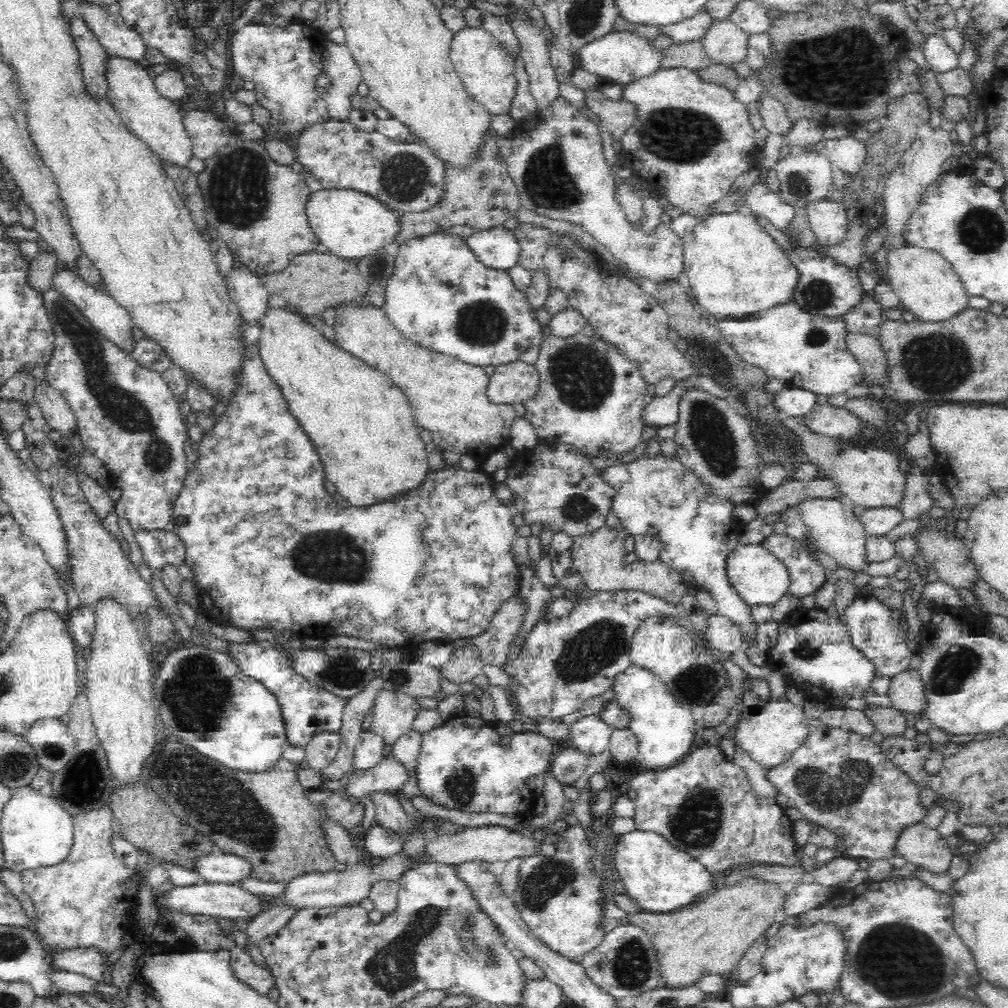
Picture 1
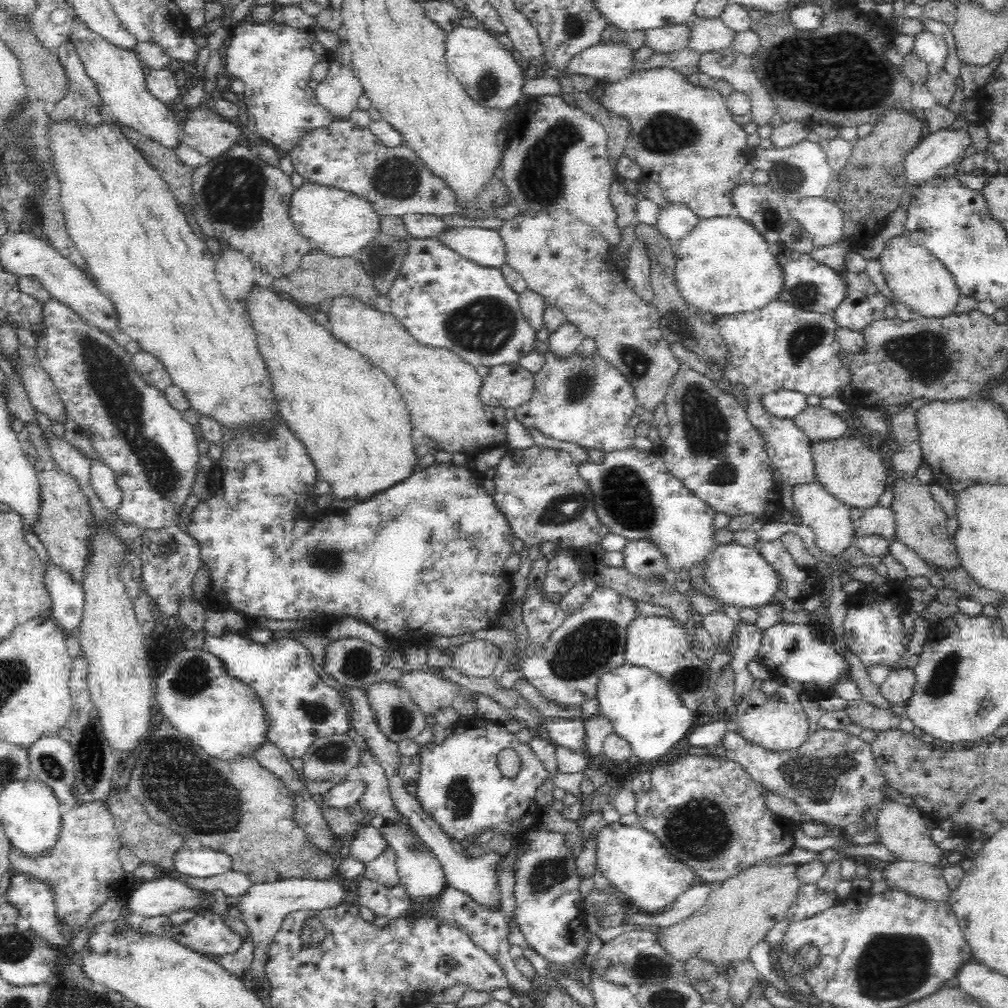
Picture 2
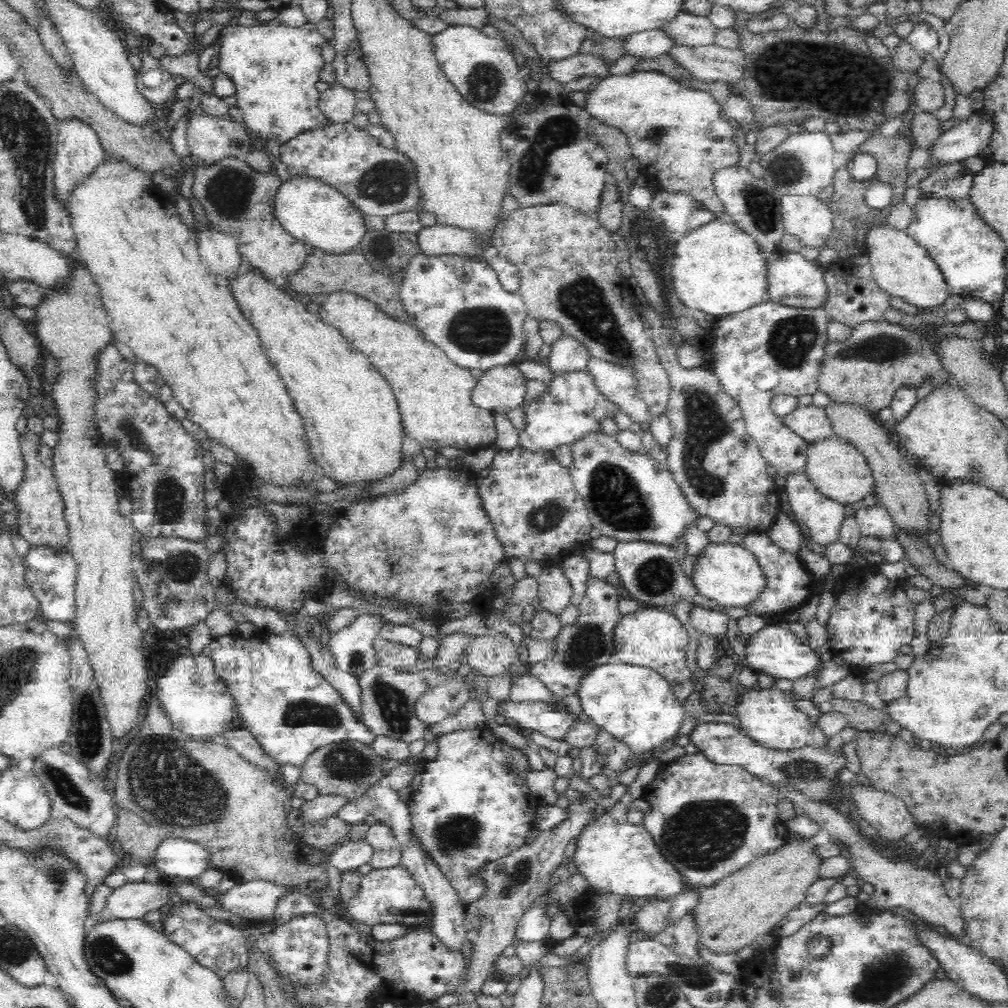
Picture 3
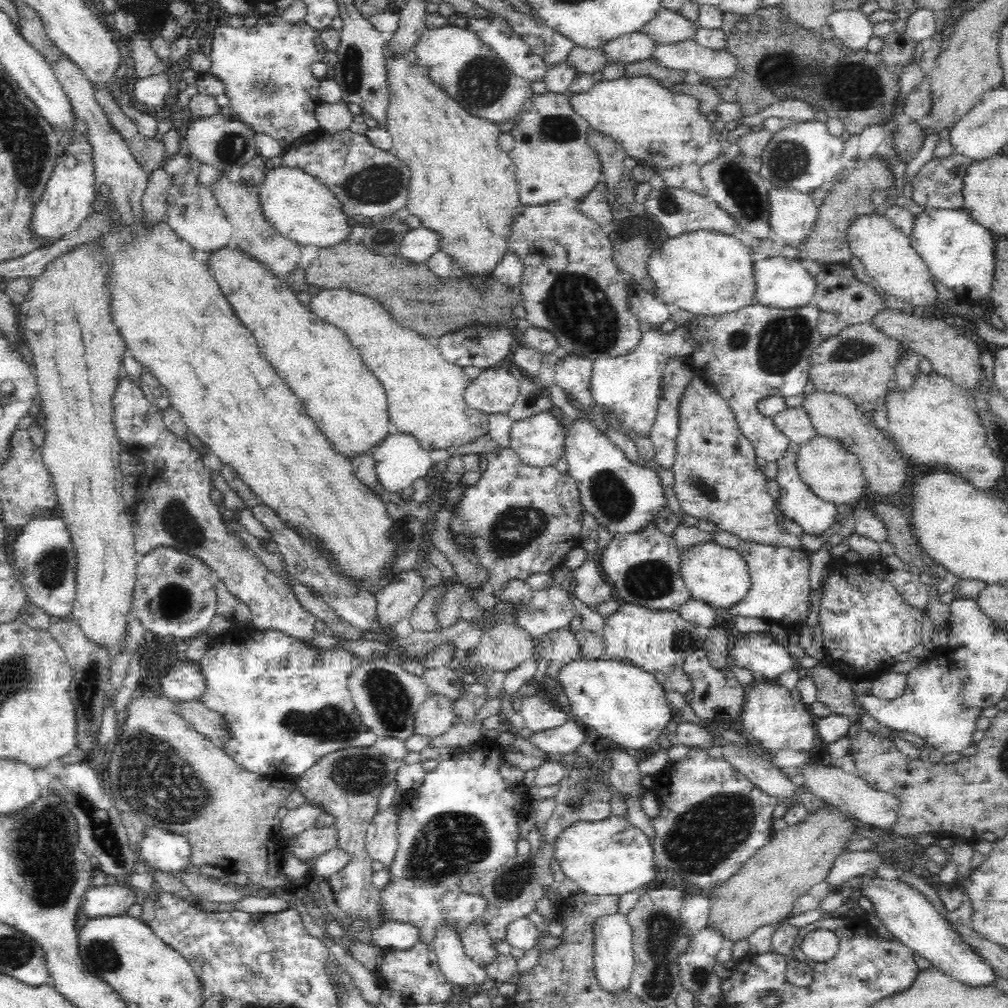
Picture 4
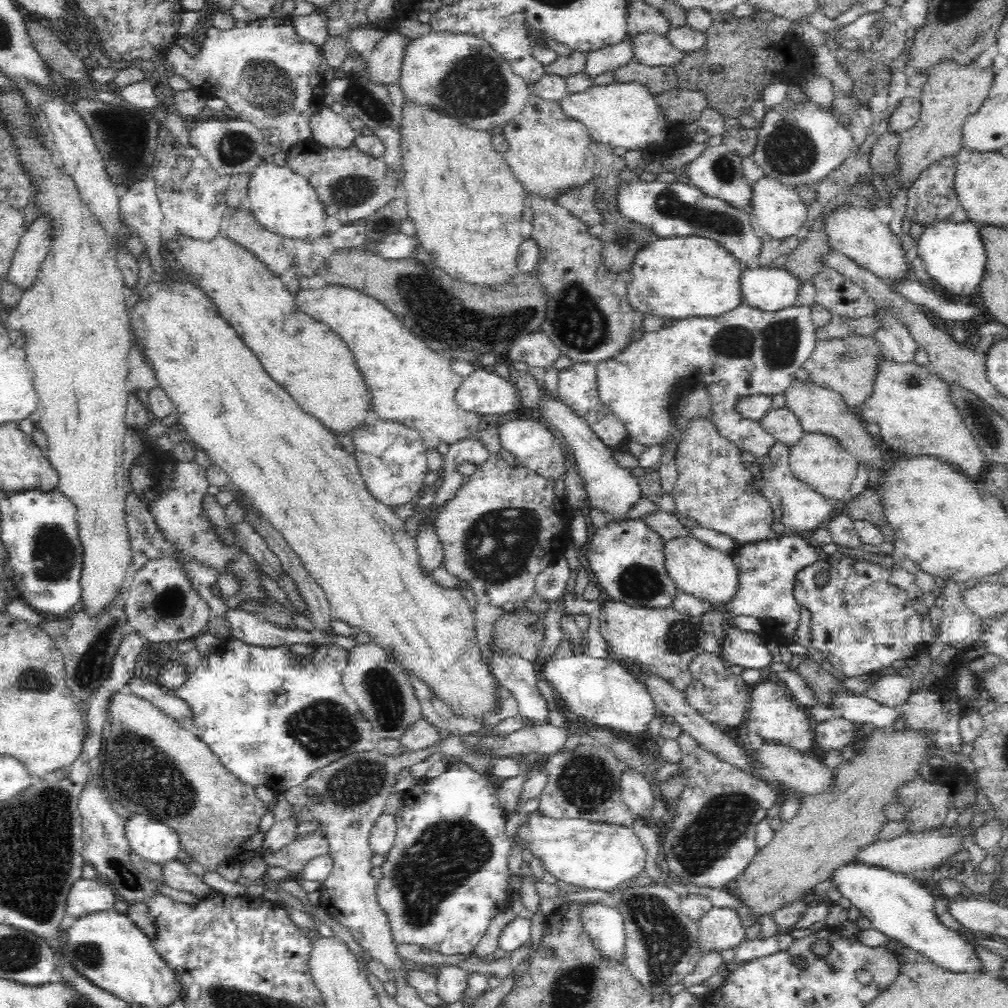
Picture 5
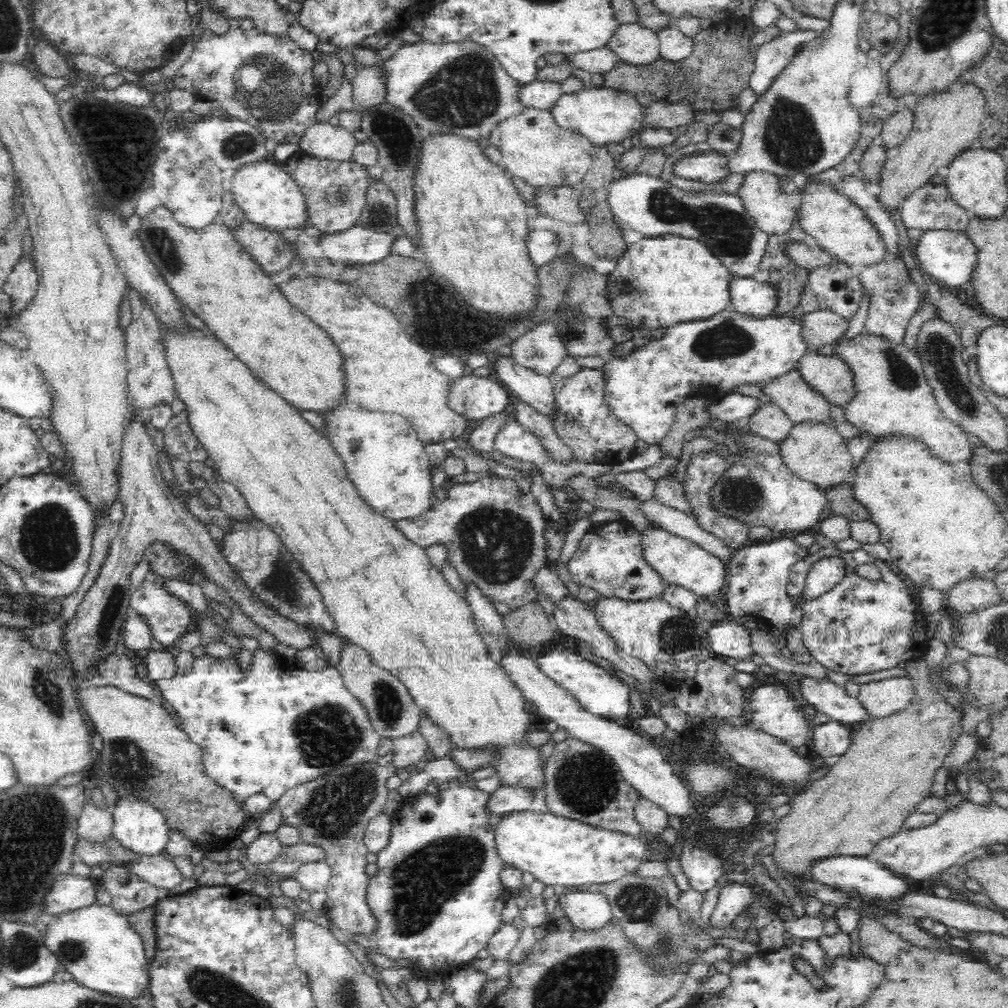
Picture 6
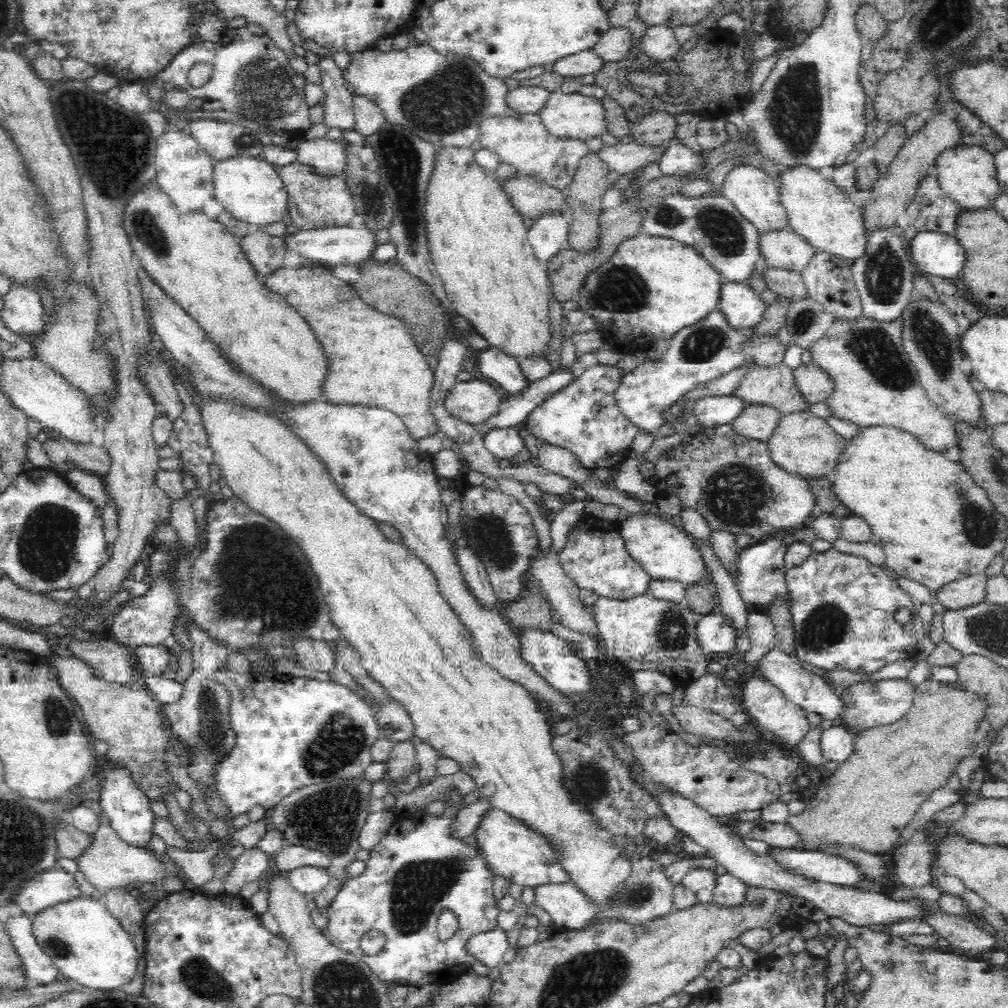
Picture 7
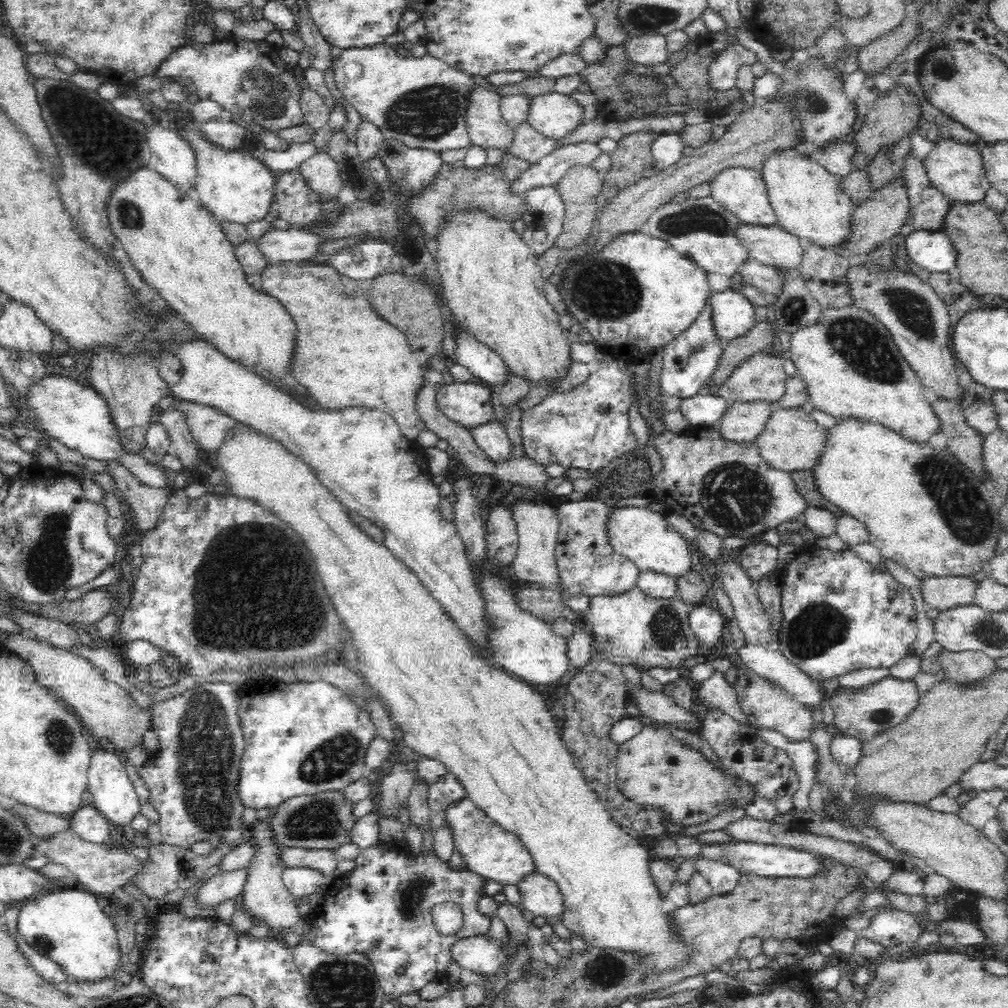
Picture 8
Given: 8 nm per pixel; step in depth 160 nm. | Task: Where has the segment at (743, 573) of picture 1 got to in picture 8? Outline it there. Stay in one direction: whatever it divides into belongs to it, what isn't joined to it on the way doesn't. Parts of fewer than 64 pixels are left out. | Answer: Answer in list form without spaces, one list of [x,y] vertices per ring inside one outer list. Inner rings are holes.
[[[617,508],[608,520],[608,537],[618,554],[628,557],[641,572],[680,577],[692,568],[692,545],[668,524],[659,508]]]

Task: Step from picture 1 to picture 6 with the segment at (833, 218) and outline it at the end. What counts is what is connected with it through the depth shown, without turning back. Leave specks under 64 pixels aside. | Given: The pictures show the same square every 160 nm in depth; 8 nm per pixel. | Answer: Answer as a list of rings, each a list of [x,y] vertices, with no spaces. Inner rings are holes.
[[[748,172],[742,187],[738,188],[744,209],[756,221],[757,227],[768,236],[783,235],[790,232],[797,216],[797,206],[794,198],[782,191],[778,177],[769,172]]]

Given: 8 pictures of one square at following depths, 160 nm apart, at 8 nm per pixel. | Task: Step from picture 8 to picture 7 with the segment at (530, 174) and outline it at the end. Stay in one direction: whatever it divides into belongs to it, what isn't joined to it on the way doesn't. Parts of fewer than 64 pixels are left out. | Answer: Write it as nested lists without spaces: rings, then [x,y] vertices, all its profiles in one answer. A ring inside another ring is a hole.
[[[670,141],[658,146],[642,145],[640,143],[620,143],[616,146],[604,144],[598,155],[606,161],[610,172],[619,174],[620,177],[628,176],[640,168],[644,169],[649,164],[659,162],[662,154],[670,148]]]

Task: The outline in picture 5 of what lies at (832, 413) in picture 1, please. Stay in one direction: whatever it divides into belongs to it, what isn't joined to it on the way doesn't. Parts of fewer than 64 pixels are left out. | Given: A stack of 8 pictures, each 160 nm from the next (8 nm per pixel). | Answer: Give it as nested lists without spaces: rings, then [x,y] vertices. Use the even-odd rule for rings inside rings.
[[[788,408],[771,409],[760,421],[764,430],[769,432],[777,442],[794,447],[803,437],[804,429],[799,419]]]

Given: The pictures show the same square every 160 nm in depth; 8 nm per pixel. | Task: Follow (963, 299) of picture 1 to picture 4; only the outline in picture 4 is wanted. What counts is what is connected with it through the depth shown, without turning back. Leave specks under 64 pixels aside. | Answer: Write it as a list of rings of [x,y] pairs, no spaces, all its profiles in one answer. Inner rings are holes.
[[[864,214],[852,220],[852,226],[848,228],[848,243],[853,256],[862,261],[865,273],[873,278],[885,294],[903,300],[918,310],[938,300],[936,282],[930,267],[912,247],[909,236],[892,226],[885,217]]]

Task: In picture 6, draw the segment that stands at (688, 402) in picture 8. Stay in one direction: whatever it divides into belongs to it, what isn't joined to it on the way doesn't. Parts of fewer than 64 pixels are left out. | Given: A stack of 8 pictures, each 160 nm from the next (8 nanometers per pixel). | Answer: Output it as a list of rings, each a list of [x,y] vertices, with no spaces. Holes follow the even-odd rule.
[[[730,394],[722,400],[711,401],[711,419],[718,418],[730,424],[737,424],[742,418],[751,418],[760,408],[761,402],[752,396]]]

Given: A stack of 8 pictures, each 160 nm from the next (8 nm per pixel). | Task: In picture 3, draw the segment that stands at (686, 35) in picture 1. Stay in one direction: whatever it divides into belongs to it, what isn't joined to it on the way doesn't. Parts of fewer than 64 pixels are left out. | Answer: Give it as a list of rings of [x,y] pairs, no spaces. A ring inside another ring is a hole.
[[[646,30],[628,36],[626,54],[651,59],[670,52],[676,46],[664,30]]]

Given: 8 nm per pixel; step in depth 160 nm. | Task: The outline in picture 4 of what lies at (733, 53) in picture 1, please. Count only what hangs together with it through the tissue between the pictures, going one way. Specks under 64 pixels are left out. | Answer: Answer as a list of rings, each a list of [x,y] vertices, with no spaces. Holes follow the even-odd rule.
[[[662,7],[655,20],[650,20],[644,28],[657,45],[668,45],[695,40],[700,24],[692,21],[673,10]]]

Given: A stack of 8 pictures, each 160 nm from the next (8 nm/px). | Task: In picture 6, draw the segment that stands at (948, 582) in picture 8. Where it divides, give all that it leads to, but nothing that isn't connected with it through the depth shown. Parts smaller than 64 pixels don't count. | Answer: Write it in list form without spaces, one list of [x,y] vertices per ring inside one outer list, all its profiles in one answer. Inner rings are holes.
[[[983,578],[961,582],[948,592],[946,608],[958,614],[980,612],[1005,602],[996,583]]]

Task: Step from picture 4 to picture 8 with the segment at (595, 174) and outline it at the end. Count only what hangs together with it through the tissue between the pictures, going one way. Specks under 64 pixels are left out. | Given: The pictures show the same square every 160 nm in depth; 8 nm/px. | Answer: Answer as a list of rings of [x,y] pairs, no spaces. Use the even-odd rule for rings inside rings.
[[[478,86],[471,93],[466,124],[472,145],[510,154],[515,128],[502,116],[500,99],[498,92]]]

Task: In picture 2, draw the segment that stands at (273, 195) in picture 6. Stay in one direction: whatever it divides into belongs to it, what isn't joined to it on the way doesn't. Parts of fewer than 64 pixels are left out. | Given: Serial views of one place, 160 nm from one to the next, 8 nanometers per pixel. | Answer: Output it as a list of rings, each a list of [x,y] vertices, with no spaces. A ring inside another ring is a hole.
[[[305,182],[292,194],[290,208],[296,230],[309,238],[312,248],[327,255],[344,258],[356,256],[382,233],[380,215],[364,197],[335,187],[324,187]]]

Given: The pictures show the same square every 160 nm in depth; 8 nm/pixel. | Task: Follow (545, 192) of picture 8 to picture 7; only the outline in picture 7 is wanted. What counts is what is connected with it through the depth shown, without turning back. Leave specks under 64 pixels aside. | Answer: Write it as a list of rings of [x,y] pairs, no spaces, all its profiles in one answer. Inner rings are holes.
[[[548,212],[528,229],[527,239],[541,264],[546,265],[561,250],[560,244],[567,240],[569,223],[569,218],[559,212]]]

